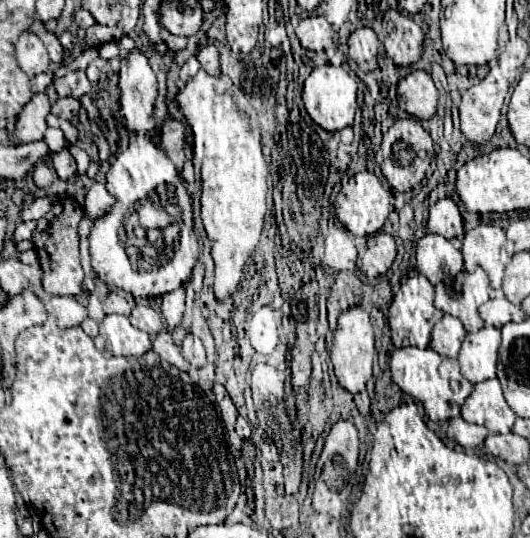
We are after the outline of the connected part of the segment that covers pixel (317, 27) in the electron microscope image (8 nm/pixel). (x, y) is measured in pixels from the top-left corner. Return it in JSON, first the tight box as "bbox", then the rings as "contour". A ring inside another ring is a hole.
{"bbox":[296,16,334,56],"contour":[[[310,16],[300,20],[296,26],[296,36],[300,40],[302,48],[312,50],[320,56],[326,56],[326,52],[334,52],[334,30],[328,24],[324,16]]]}

